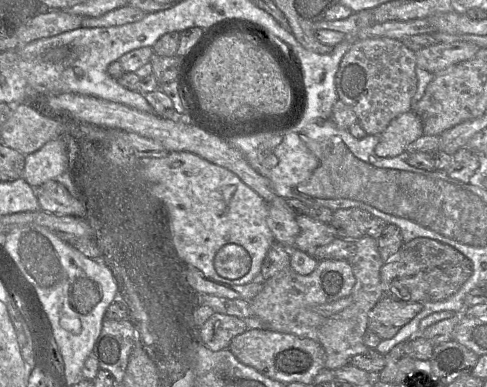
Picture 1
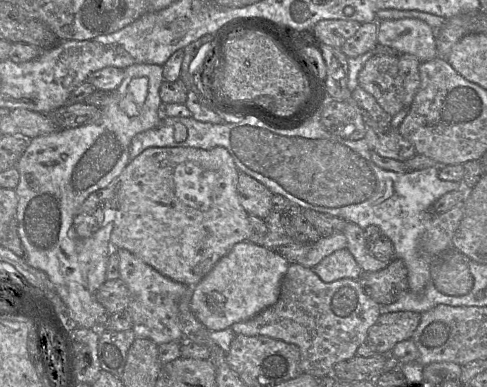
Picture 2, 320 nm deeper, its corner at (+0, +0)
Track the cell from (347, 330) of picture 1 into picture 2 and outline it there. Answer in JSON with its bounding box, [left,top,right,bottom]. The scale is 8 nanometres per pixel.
[343,222,391,272]

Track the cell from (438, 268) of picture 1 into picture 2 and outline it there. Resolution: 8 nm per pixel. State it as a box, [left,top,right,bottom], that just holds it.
[358,257,409,305]

